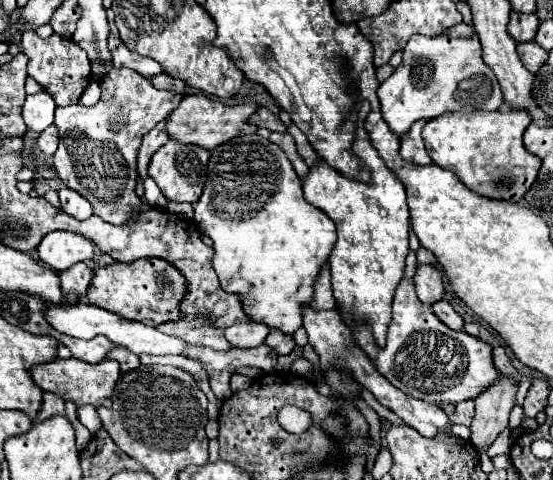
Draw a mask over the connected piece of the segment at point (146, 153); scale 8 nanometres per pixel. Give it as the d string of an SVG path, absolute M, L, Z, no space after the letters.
M165 119L161 123L157 123L145 137L143 137L143 143L141 143L141 149L139 149L139 155L137 155L137 173L139 177L143 179L147 175L147 165L149 165L149 159L151 155L161 147L165 145L165 141L169 141L169 135L167 135L167 129L165 129Z

